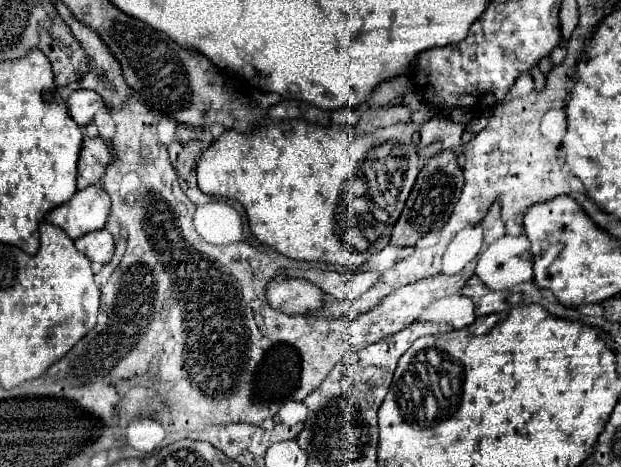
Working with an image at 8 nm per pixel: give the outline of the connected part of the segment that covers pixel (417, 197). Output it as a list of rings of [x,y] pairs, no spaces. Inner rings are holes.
[[[442,150],[440,154],[436,154],[434,158],[430,158],[426,162],[426,166],[420,170],[420,174],[416,178],[416,184],[414,184],[414,190],[410,192],[410,196],[406,200],[406,206],[404,206],[404,210],[402,210],[394,230],[392,230],[390,246],[414,246],[432,228],[440,230],[448,222],[448,218],[450,218],[458,198],[460,198],[462,184],[464,184],[462,170],[460,170],[456,160],[458,158],[456,158],[454,152]]]

